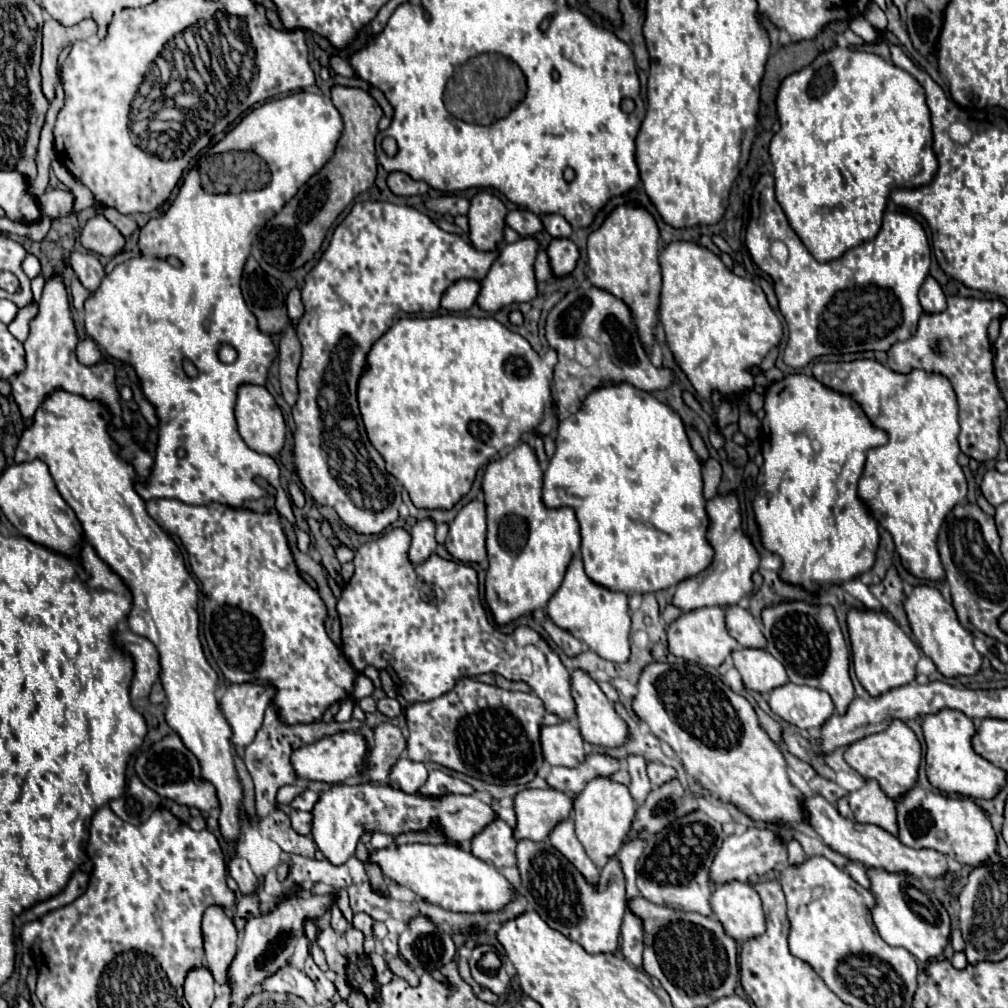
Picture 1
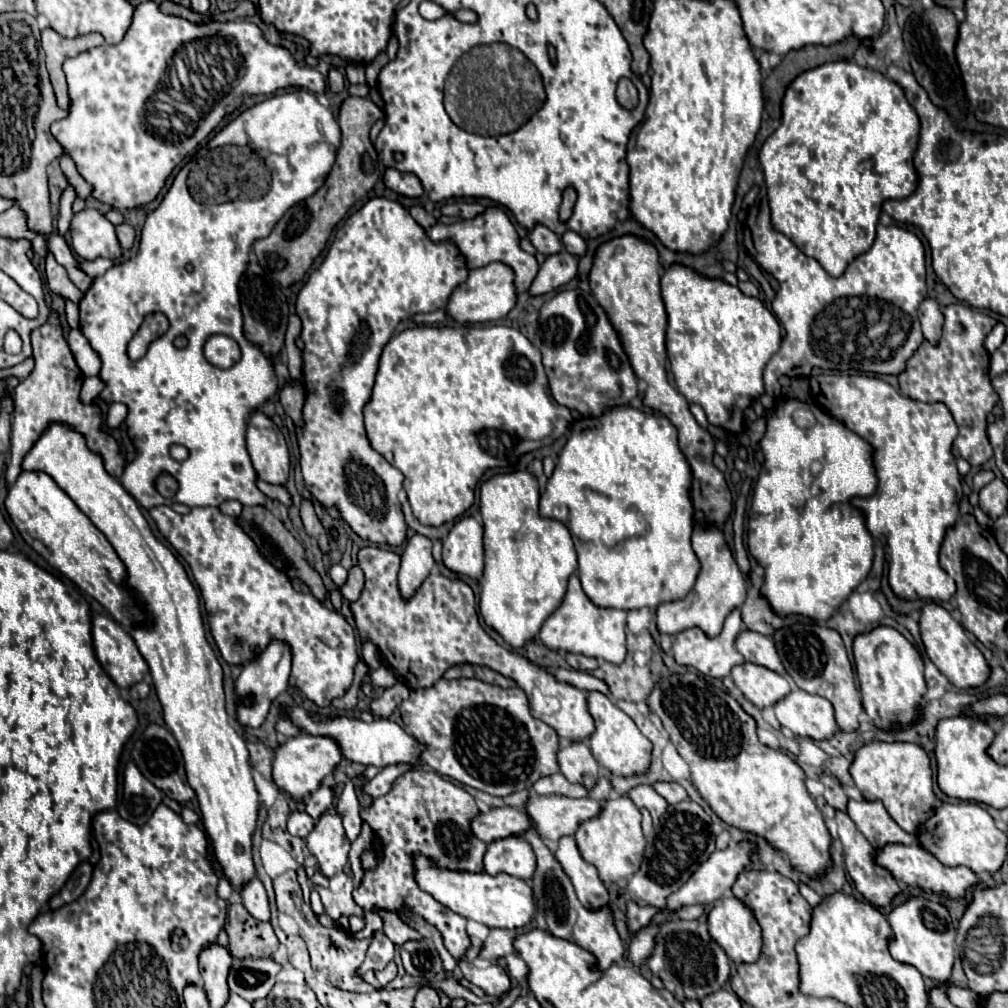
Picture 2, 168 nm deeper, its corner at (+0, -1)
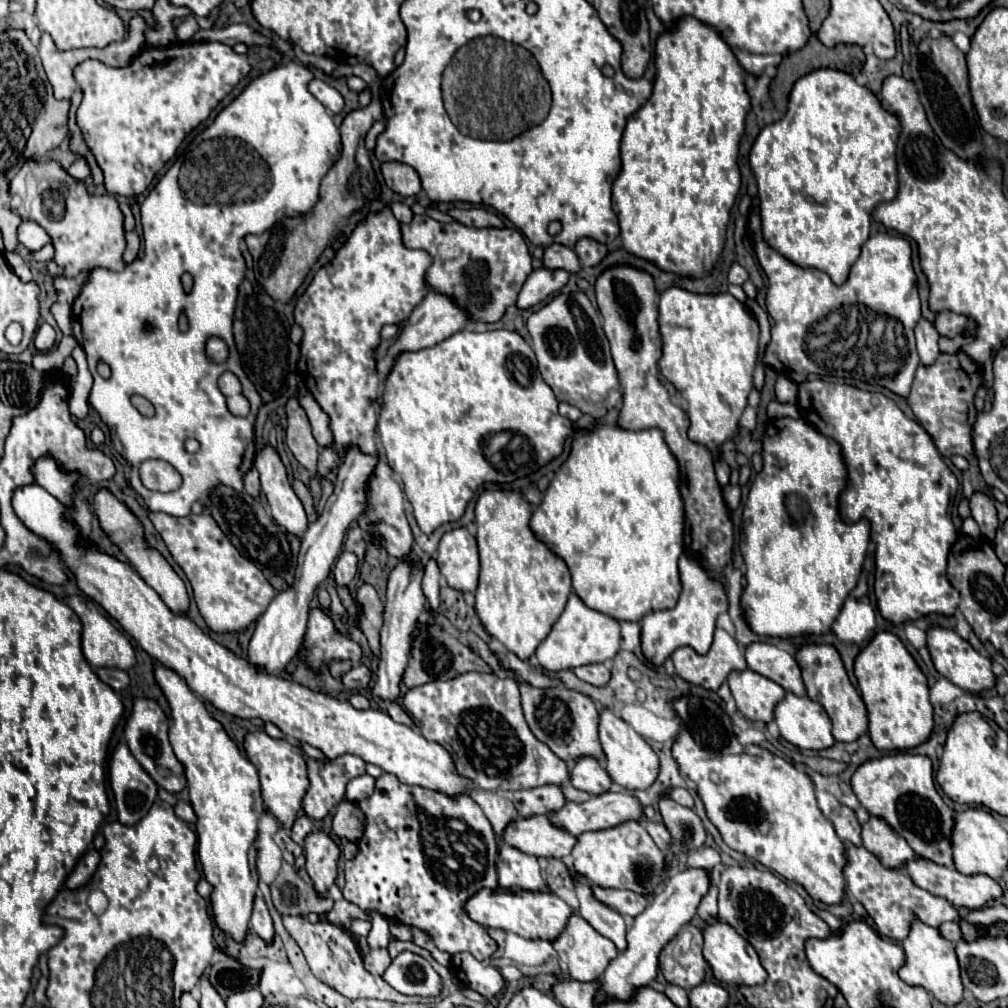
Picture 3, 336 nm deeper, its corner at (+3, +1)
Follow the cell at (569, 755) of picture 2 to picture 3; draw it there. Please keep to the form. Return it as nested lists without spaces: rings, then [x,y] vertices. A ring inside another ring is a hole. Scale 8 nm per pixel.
[[[581,757],[571,771],[571,785],[589,795],[603,795],[611,789],[611,777],[593,757]]]

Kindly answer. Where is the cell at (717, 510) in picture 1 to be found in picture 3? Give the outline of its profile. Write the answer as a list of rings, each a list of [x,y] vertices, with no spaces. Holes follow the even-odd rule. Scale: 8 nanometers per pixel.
[[[685,553],[679,559],[679,579],[681,595],[677,605],[669,611],[653,611],[641,619],[641,649],[645,659],[655,667],[661,667],[679,647],[691,647],[695,653],[705,655],[713,643],[717,615],[727,611],[725,585],[717,579],[709,579],[701,563]]]

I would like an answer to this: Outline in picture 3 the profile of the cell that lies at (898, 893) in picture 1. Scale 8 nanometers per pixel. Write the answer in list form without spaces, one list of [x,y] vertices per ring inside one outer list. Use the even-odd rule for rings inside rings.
[[[919,919],[913,921],[909,937],[903,941],[903,949],[905,949],[905,965],[899,971],[899,977],[907,983],[907,985],[917,985],[923,987],[925,991],[929,991],[939,1003],[953,1007],[959,1005],[963,1001],[963,985],[961,985],[961,977],[959,977],[959,963],[957,963],[957,955],[955,955],[955,945],[947,939],[943,939],[939,935],[939,929],[929,927],[925,923],[921,923]]]

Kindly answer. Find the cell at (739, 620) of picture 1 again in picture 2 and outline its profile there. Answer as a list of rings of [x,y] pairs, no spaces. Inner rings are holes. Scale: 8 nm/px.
[[[744,629],[736,637],[736,649],[742,653],[742,657],[746,661],[752,661],[756,665],[764,665],[776,673],[784,673],[784,667],[780,665],[780,657],[778,657],[776,647],[772,645],[770,637],[756,633],[756,631],[750,631],[750,629]]]

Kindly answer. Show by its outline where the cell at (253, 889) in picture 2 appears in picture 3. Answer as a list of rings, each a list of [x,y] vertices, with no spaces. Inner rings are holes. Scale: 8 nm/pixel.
[[[261,897],[255,899],[255,907],[253,907],[253,917],[251,917],[251,929],[257,937],[261,937],[265,943],[273,943],[273,921],[271,915],[267,911],[267,905]]]

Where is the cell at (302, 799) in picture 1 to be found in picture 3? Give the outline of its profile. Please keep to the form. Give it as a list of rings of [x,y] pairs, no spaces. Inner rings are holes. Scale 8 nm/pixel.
[[[341,755],[325,763],[307,759],[309,789],[303,797],[305,813],[317,821],[329,815],[345,799],[345,785],[363,773],[365,761],[355,755]]]

